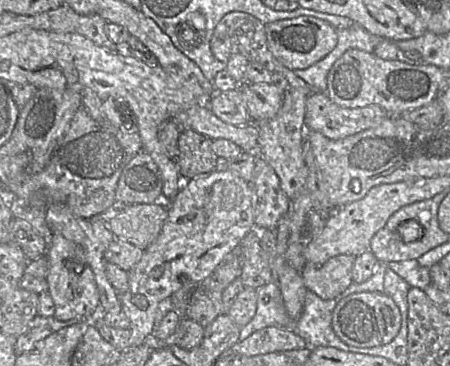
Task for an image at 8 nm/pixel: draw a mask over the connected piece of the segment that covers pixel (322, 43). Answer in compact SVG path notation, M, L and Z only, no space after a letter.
M299 16L265 24L267 45L273 56L290 70L306 69L327 56L337 45L337 30L312 16Z

